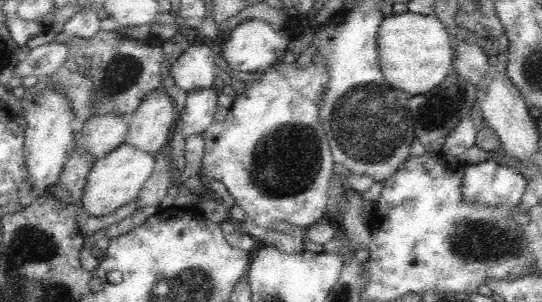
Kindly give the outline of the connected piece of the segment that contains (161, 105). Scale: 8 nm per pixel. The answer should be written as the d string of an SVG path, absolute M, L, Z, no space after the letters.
M161 89L146 96L131 115L125 116L125 143L155 156L172 137L178 118L174 106L174 99L166 90Z

